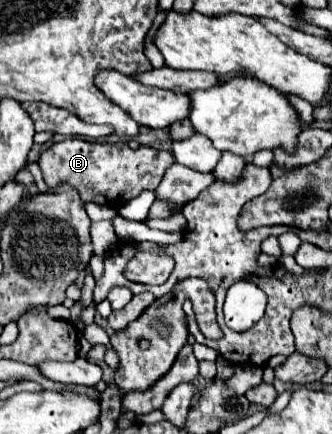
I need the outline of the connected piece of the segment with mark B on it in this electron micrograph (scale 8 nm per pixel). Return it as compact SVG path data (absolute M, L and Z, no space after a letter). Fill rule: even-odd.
M66 138L52 144L42 152L38 166L48 188L58 188L60 184L78 190L82 202L96 202L104 206L120 208L128 200L136 198L142 190L156 190L166 168L174 164L174 156L166 150L156 150L152 146L140 146L132 150L126 144L98 144L86 142L82 138Z

